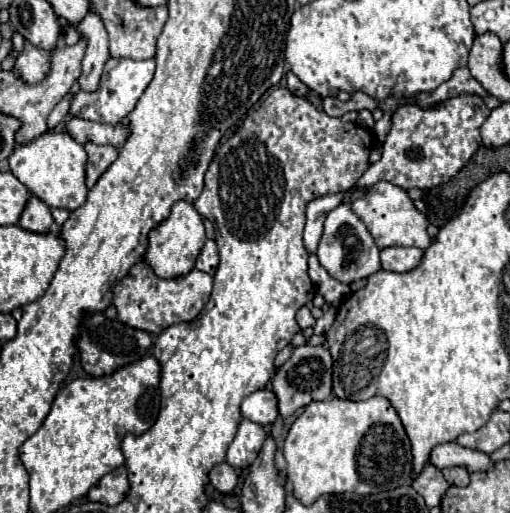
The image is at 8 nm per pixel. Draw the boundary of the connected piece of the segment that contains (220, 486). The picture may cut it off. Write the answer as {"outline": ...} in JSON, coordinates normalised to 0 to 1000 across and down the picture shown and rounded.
{"outline":[[[431,903],[412,918],[412,942],[439,965],[459,961],[459,949],[467,942],[467,930],[459,922],[459,914],[447,903]]]}

